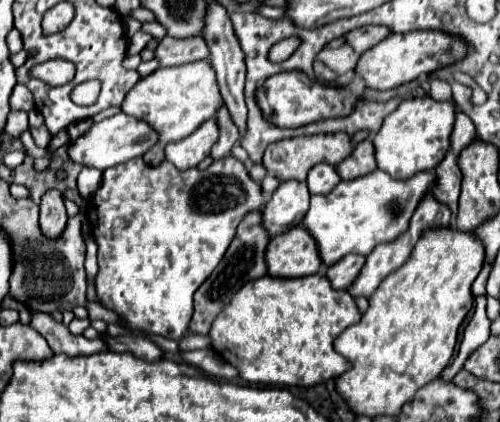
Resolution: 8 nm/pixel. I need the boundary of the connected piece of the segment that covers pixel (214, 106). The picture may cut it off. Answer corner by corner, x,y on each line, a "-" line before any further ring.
194,61
178,67
156,69
148,77
140,79
122,103
122,111
150,123
158,133
160,141
142,157
146,165
160,165
164,161
164,147
170,141
178,141
194,133
204,121
216,115
222,107
220,89
216,85
216,73
208,61

